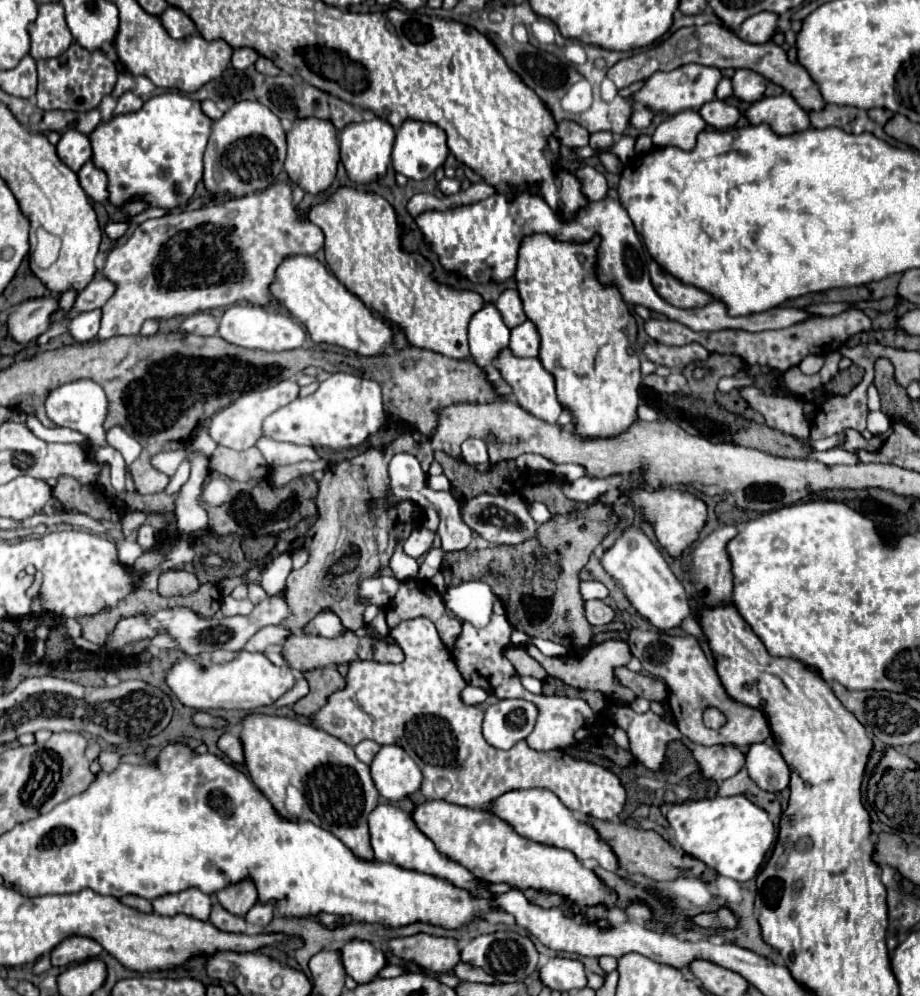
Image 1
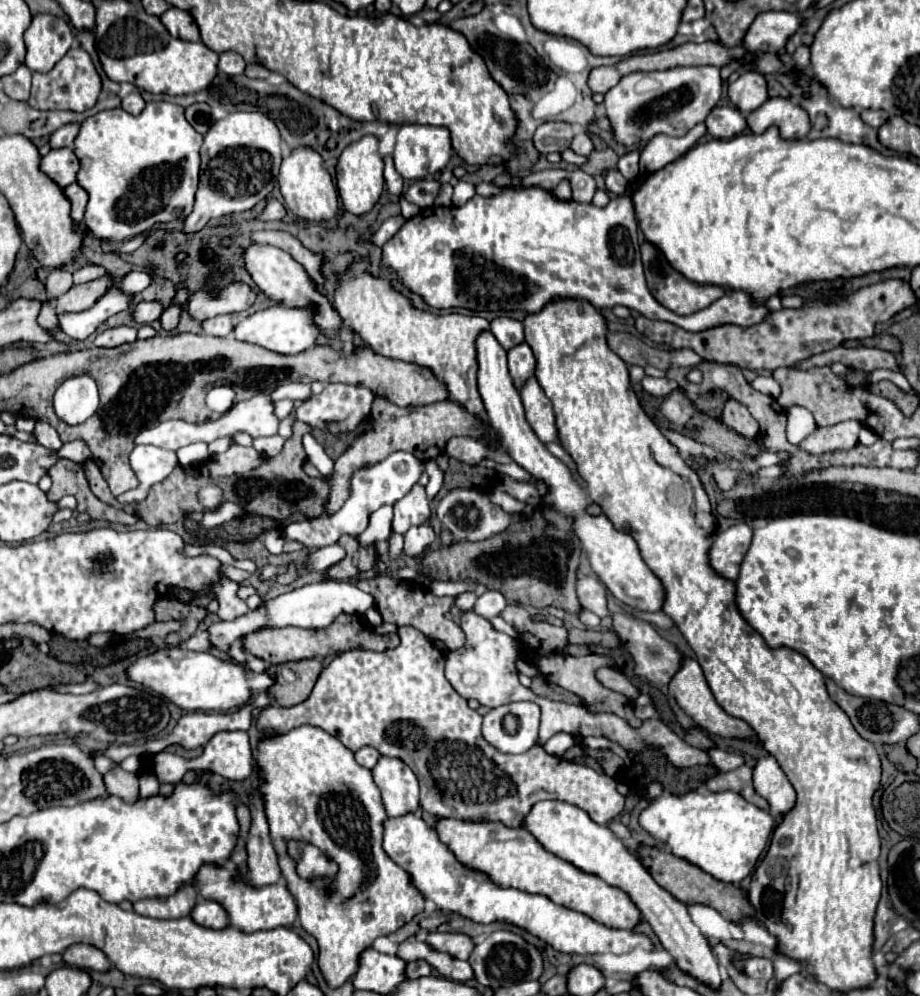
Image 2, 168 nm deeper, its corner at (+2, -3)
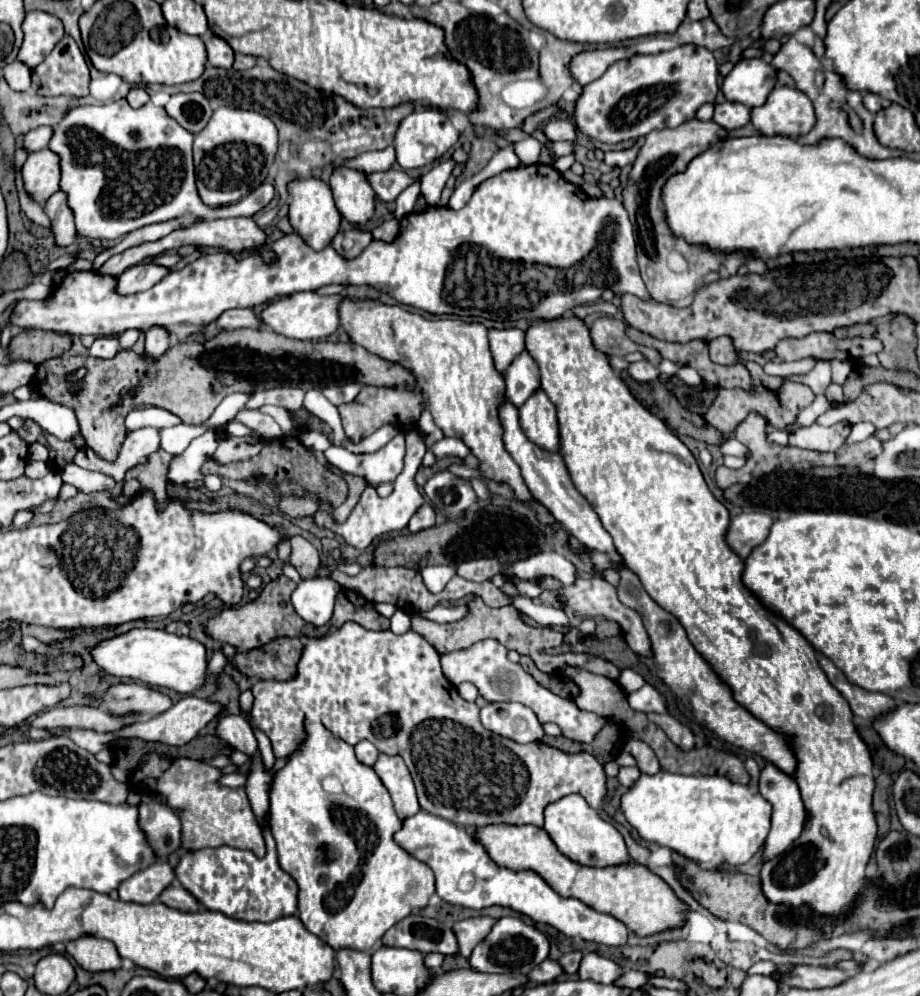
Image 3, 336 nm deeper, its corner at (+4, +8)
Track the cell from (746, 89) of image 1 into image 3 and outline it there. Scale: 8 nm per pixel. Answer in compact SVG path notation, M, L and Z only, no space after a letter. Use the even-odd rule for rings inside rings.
M763 58L739 60L725 76L721 90L729 102L745 104L747 108L763 106L777 82L777 70Z

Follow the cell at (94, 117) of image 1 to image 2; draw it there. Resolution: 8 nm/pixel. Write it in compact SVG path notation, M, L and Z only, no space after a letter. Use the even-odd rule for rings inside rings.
M67 123L65 127L57 129L57 131L51 135L49 145L51 145L53 149L57 149L57 147L71 147L73 141L75 141L75 137L77 137L77 133L79 133L79 127L81 127L81 123Z

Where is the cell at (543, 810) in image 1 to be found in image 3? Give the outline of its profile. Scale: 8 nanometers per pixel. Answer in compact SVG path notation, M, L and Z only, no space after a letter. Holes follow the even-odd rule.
M565 796L563 800L549 804L545 812L545 830L557 848L583 866L615 866L629 862L629 854L623 842L623 836L615 830L613 824L599 818L599 814L583 800L583 796Z

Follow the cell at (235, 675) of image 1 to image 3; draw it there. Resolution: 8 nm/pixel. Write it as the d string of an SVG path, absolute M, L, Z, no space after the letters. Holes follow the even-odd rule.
M133 628L109 640L101 640L91 648L93 662L117 678L133 678L151 686L171 688L181 694L191 694L203 686L207 678L207 652L203 644L189 636L169 634L153 628Z

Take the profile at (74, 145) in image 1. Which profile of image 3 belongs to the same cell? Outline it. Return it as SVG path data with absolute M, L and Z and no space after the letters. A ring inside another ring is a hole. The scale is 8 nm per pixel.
M47 148L29 154L21 168L21 178L29 198L45 204L45 200L59 190L59 156Z

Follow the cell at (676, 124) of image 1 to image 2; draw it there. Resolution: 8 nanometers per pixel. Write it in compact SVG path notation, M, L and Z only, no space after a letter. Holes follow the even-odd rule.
M699 123L691 131L687 131L683 137L669 137L669 135L655 135L651 141L647 141L645 149L641 151L641 173L653 173L665 163L671 163L673 159L681 157L685 151L689 151L705 133L705 125Z

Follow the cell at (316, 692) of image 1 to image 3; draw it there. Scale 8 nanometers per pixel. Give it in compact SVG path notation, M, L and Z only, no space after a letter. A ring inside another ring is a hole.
M275 638L269 644L253 648L249 652L237 652L233 666L249 678L261 680L289 680L295 676L295 664L303 644L299 638Z

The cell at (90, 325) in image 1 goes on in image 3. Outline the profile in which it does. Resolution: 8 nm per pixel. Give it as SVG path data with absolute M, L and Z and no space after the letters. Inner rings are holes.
M143 262L143 264L131 266L117 278L117 292L135 294L141 290L149 290L167 274L169 274L169 268L159 266L155 262Z

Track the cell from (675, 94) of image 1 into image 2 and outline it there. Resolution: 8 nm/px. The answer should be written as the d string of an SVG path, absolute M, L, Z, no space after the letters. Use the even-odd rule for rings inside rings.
M675 67L667 71L629 73L605 93L605 115L613 125L615 139L627 147L647 143L653 135L685 135L701 123L721 97L717 67Z

